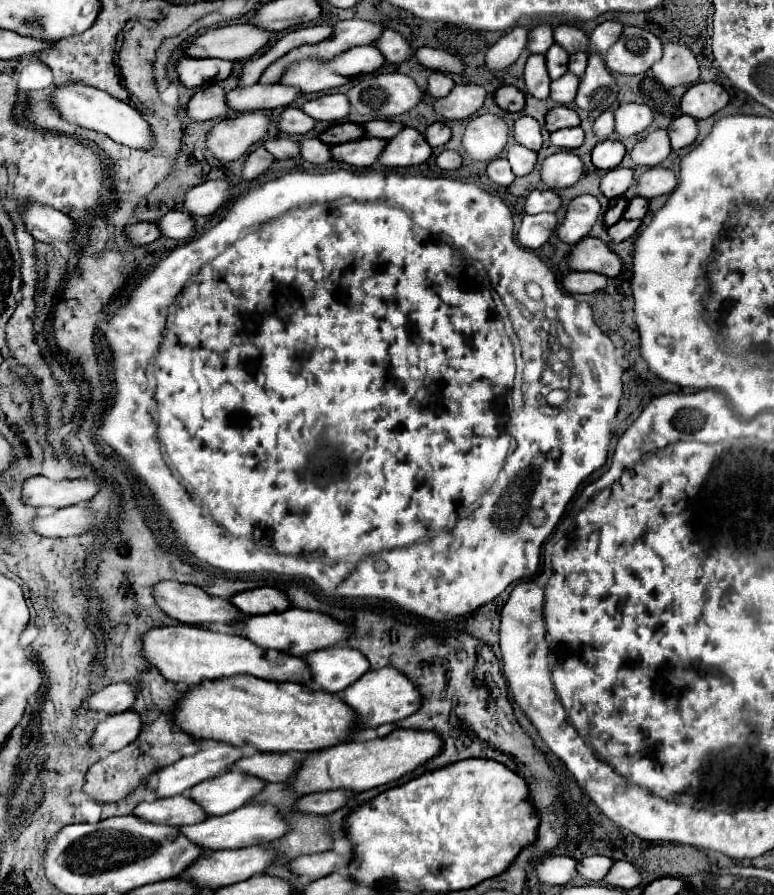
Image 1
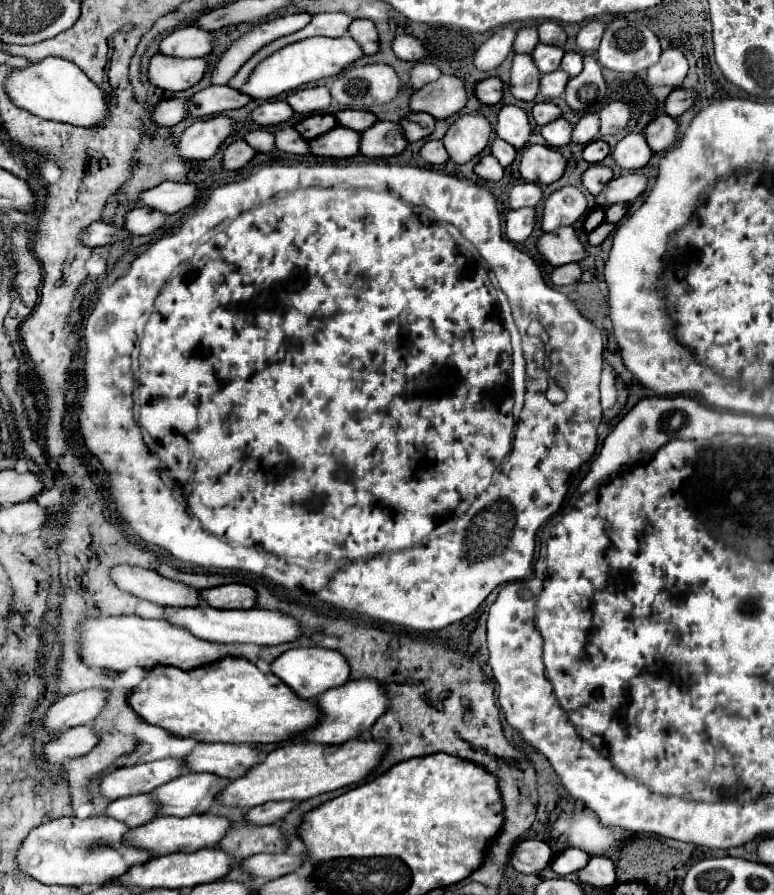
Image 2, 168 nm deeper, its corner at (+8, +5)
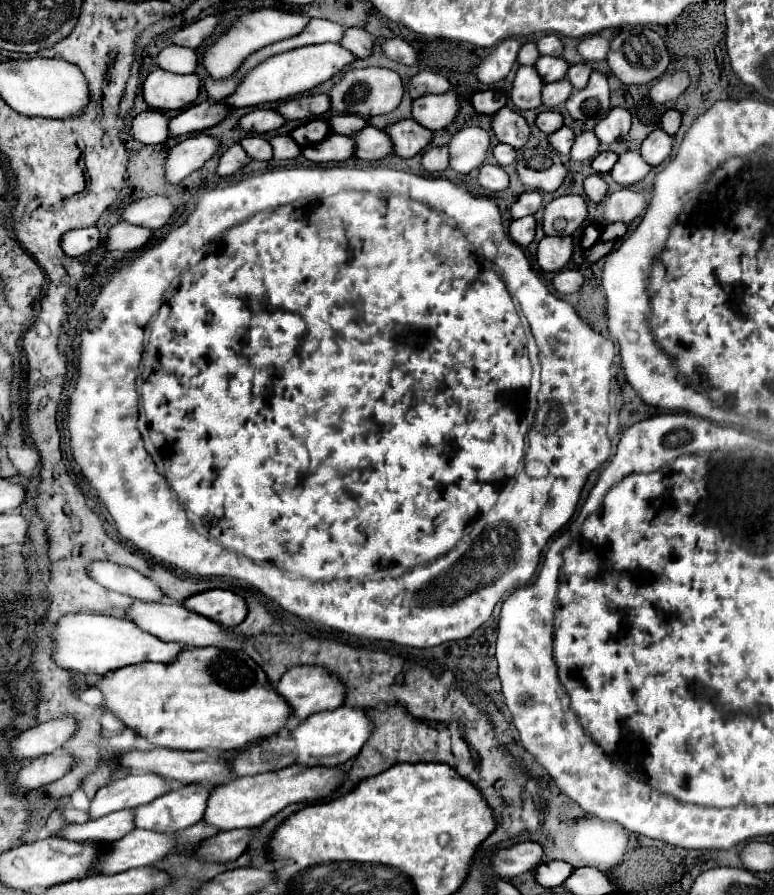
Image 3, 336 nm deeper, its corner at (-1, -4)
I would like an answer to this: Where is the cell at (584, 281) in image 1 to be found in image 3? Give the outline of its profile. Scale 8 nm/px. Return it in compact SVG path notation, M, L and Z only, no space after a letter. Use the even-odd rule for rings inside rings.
M562 269L552 279L552 287L560 295L566 295L566 293L576 293L582 287L582 281L584 281L584 277L582 277L580 271L576 271L576 269Z

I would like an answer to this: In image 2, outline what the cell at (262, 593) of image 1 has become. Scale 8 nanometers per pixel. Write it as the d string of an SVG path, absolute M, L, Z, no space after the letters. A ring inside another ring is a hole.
M225 584L201 592L203 600L213 608L253 608L257 594L245 584Z

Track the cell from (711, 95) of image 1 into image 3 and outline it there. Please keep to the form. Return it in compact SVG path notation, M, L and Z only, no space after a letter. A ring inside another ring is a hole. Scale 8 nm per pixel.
M670 109L670 111L666 111L662 117L660 117L660 125L658 125L664 133L668 133L668 135L674 135L676 131L678 131L678 127L680 127L680 113L676 111L676 109Z

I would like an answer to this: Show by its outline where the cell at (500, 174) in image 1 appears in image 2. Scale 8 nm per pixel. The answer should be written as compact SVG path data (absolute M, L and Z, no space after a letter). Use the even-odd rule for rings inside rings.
M489 154L489 156L483 156L483 158L477 162L475 174L481 176L481 178L485 178L485 180L497 182L497 180L503 178L503 166L499 164L499 160L497 160L495 156Z

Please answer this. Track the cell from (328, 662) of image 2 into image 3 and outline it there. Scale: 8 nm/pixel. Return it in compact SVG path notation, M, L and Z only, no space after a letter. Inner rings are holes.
M302 665L286 671L276 693L290 705L292 715L306 719L318 711L332 711L344 703L344 687L330 671L316 665Z

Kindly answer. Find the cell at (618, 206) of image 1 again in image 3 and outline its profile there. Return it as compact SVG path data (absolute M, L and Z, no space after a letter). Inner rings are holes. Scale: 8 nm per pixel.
M590 223L590 225L584 229L584 233L582 233L582 243L580 243L580 245L582 245L584 249L592 247L592 245L598 241L600 231L602 231L602 225L598 225L598 223Z

